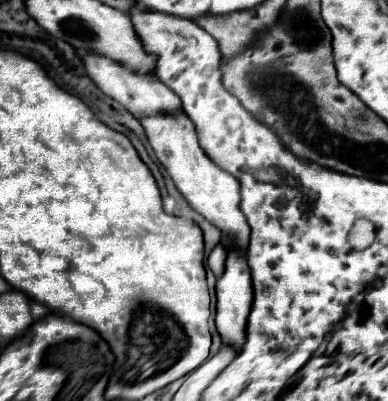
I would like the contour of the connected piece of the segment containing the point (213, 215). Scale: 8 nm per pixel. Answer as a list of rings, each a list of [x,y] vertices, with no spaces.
[[[150,114],[148,118],[140,118],[140,124],[146,130],[148,142],[156,152],[156,158],[166,168],[188,204],[222,230],[222,244],[246,248],[250,226],[240,210],[240,184],[232,174],[222,170],[206,156],[198,142],[194,122],[186,114]]]

